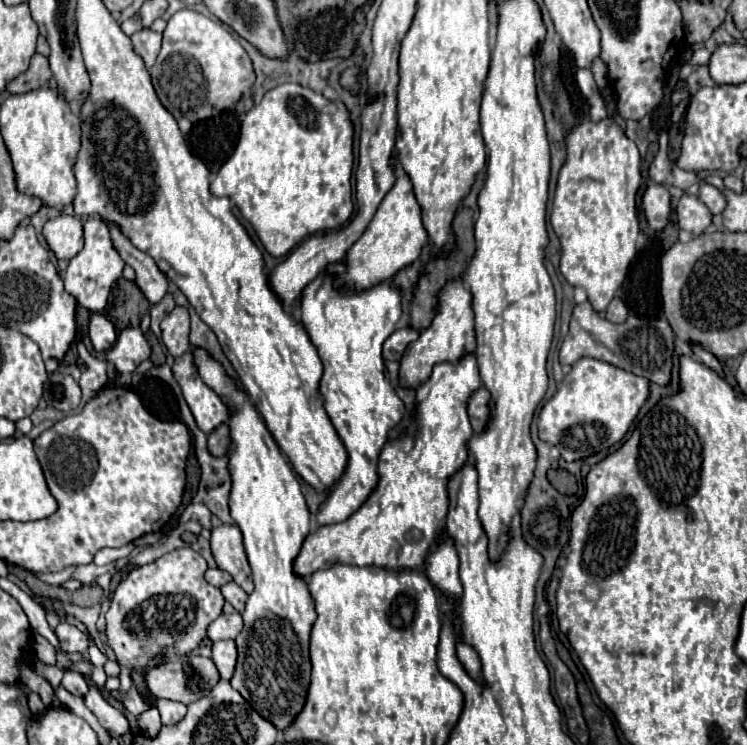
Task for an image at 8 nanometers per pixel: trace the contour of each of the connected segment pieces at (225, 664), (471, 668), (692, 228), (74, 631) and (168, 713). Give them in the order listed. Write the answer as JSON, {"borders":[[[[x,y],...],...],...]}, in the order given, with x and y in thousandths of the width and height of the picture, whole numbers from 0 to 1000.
{"borders":[[[[293,859],[285,864],[285,889],[299,913],[307,913],[312,907],[315,886],[317,886],[317,870],[312,859]]],[[[614,864],[612,881],[614,881],[614,886],[620,889],[622,899],[625,899],[636,913],[644,915],[644,889],[641,889],[641,881],[633,875],[633,870],[628,870],[625,864]]],[[[917,260],[906,271],[906,295],[912,309],[920,309],[928,317],[936,317],[952,301],[952,285],[933,263]]],[[[79,835],[71,848],[74,848],[84,875],[90,875],[90,878],[114,878],[116,875],[119,859],[103,840],[98,840],[92,835]]],[[[210,940],[210,953],[216,958],[216,972],[237,972],[248,956],[250,956],[250,948],[242,945],[242,942],[232,942],[232,940]]]]}

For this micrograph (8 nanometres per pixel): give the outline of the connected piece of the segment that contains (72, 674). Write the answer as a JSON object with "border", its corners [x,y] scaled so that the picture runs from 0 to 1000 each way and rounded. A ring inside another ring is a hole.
{"border":[[[87,899],[87,907],[82,913],[82,921],[100,932],[100,934],[114,934],[119,929],[119,918],[116,918],[116,910],[108,905],[108,902],[100,902],[100,899]]]}

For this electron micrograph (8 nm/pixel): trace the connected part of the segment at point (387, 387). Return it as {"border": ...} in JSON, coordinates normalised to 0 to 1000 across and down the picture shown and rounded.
{"border":[[[432,362],[403,392],[403,432],[432,486],[427,526],[451,583],[467,607],[467,626],[459,642],[427,679],[427,706],[465,698],[491,671],[507,644],[507,607],[518,593],[521,577],[534,569],[542,553],[539,540],[521,513],[510,478],[513,459],[529,446],[529,435],[539,421],[537,408],[537,389],[523,379],[507,379],[505,384],[481,392],[454,392],[448,387],[448,370],[440,362]]]}

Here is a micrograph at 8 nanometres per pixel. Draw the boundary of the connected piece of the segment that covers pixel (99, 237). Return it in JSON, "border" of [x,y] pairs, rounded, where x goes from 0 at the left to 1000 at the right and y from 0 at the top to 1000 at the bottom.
{"border":[[[116,293],[114,295],[114,330],[100,346],[92,349],[92,357],[84,370],[87,389],[95,397],[100,397],[111,413],[116,413],[122,419],[138,419],[143,400],[146,400],[146,389],[149,389],[151,379],[162,370],[165,357],[167,357],[167,352],[151,330],[146,303],[133,293]]]}

